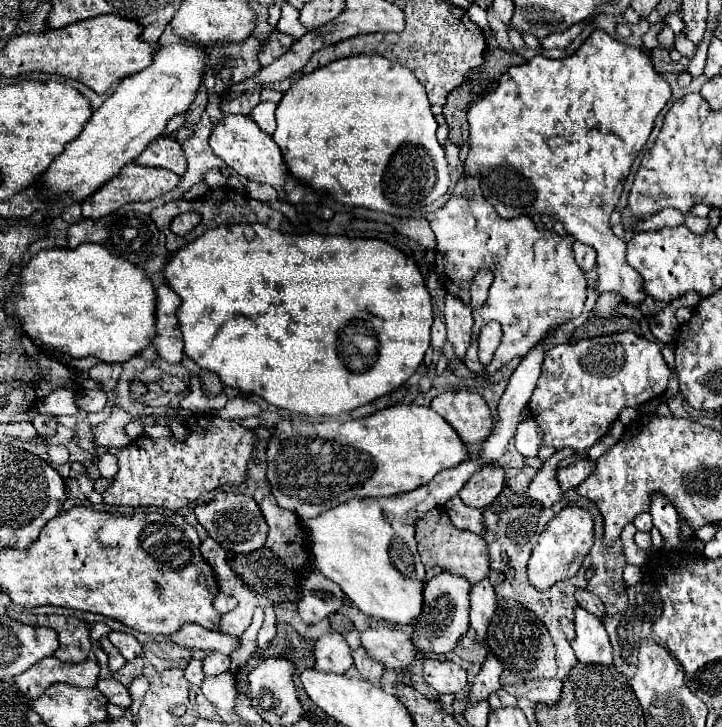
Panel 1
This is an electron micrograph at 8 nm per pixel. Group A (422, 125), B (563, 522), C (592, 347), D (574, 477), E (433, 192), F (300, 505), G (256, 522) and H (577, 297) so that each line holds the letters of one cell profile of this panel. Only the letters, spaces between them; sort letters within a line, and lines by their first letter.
A E
B
C
D
F
G
H

